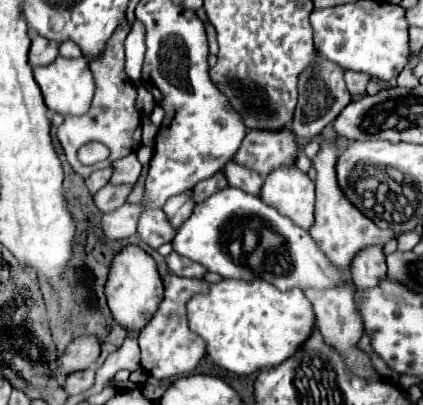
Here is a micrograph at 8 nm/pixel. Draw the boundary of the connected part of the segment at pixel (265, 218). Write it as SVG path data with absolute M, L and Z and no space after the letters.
M226 186L196 204L192 216L178 228L172 248L180 256L202 264L208 272L216 272L222 278L262 278L280 290L296 286L302 290L328 288L344 282L342 270L326 262L326 256L310 238L308 230L278 214L278 210L264 204L258 196L234 186Z

